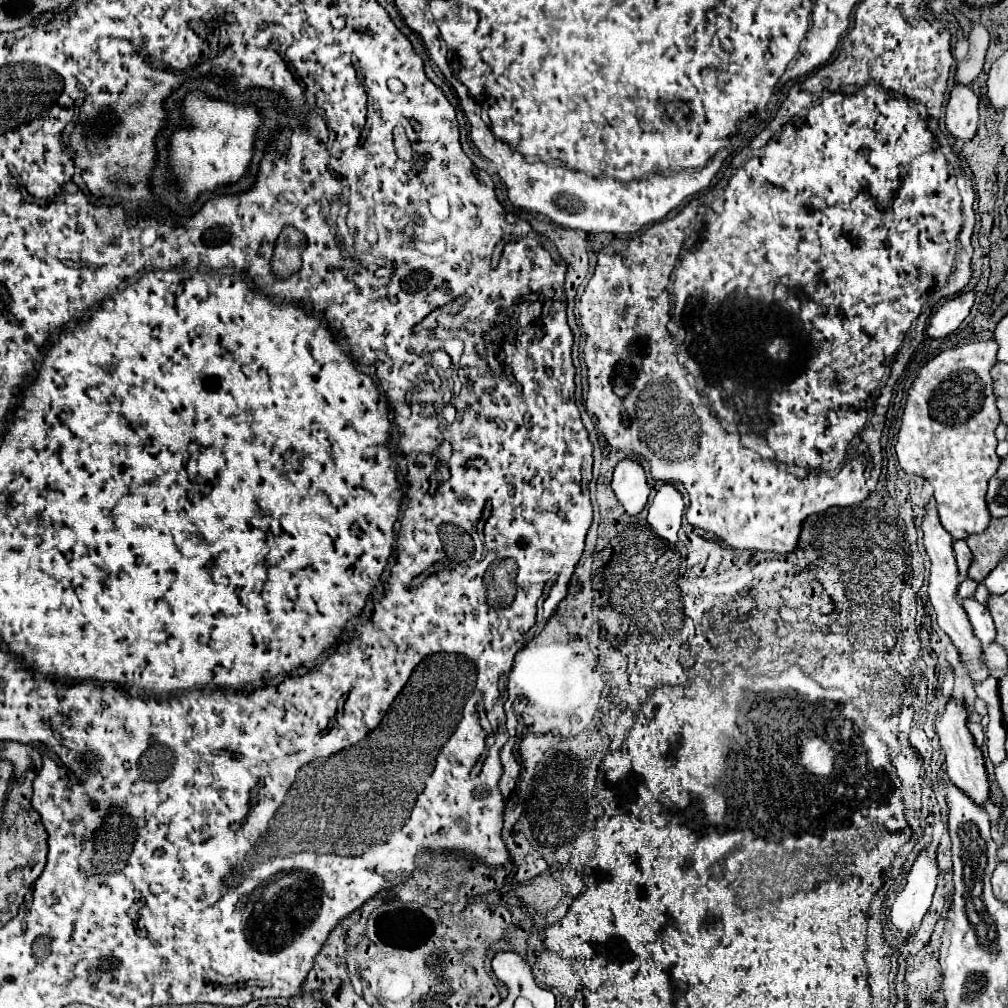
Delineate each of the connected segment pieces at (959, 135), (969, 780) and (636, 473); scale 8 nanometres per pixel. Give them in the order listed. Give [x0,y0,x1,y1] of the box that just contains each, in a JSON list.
[[945,84,979,140],[935,698,989,804],[611,460,649,516]]

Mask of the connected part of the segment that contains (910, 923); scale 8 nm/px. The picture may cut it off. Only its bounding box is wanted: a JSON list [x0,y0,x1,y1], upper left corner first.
[891,848,937,936]

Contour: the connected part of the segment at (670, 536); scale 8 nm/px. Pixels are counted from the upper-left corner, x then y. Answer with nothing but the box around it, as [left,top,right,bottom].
[647,484,683,542]

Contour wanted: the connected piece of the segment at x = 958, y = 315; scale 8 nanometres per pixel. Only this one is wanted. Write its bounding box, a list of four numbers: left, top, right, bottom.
[927,292,975,338]

